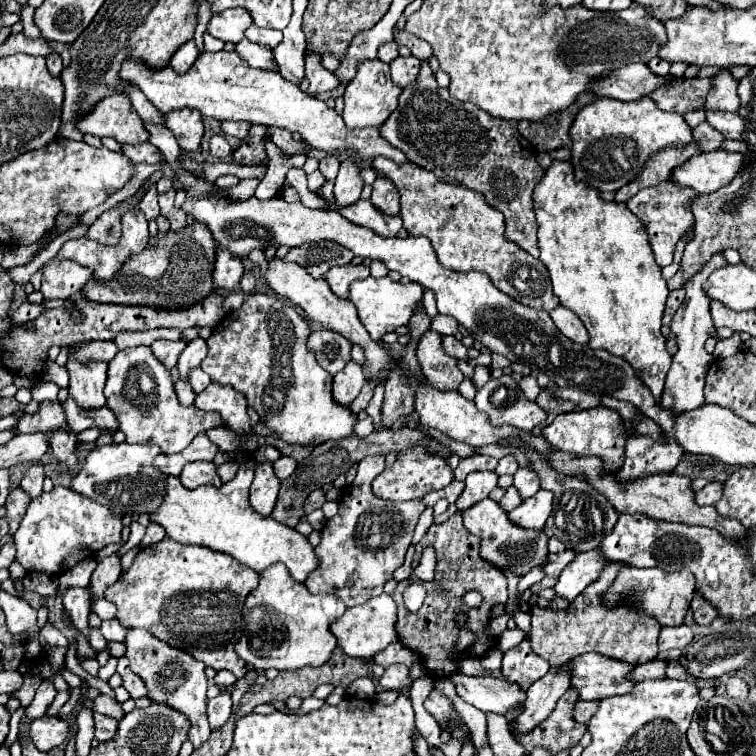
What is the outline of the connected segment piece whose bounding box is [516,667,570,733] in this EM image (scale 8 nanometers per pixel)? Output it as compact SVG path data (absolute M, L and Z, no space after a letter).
M550 667L550 671L534 681L526 691L526 703L524 713L516 717L516 733L532 731L532 727L540 725L548 713L554 711L556 701L564 695L564 691L570 687L570 671Z

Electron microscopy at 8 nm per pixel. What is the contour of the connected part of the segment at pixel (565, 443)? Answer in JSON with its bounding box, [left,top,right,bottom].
[542,407,624,475]

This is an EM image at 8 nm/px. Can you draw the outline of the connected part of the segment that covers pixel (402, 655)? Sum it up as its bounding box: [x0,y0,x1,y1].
[374,643,414,667]

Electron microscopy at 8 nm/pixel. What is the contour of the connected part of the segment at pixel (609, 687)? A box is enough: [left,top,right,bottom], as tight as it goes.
[572,653,634,701]

